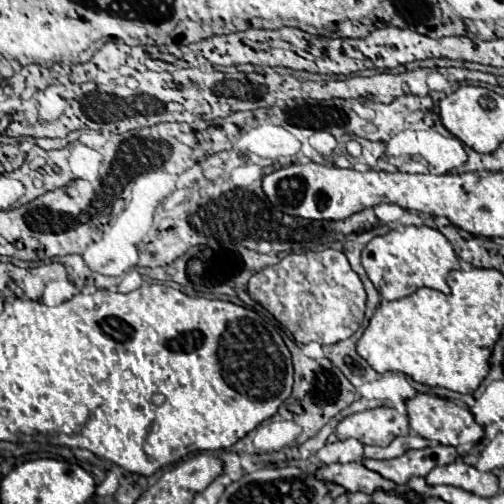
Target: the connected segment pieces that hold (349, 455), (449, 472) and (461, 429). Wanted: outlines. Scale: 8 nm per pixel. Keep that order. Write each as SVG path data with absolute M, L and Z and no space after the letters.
M354 438L344 440L344 442L334 442L334 444L326 444L324 448L318 450L316 458L322 464L334 464L334 462L360 462L362 460L362 444Z
M456 460L446 466L436 466L428 476L428 484L450 484L464 488L476 496L492 496L498 488L498 478L492 472L480 472L474 466L464 464L462 460Z
M418 392L414 398L406 400L406 414L408 414L408 422L410 422L412 432L420 434L426 440L436 440L440 444L450 444L450 446L476 444L484 436L482 426L478 426L474 422L474 416L470 414L468 408L462 408L450 400L442 400L434 394Z

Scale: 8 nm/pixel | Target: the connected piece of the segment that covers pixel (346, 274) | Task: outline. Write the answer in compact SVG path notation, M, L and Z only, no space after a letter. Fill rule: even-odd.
M322 250L322 252L304 252L304 254L288 254L278 264L268 266L256 274L252 274L248 282L248 294L252 300L262 304L286 330L292 332L294 340L300 344L316 340L318 344L336 344L340 340L350 338L364 320L366 308L366 292L358 278L358 274L350 268L344 252L338 250Z

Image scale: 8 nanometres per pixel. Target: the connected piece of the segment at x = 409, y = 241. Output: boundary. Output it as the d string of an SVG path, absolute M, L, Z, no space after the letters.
M406 226L372 238L362 250L362 266L384 300L398 300L410 296L422 286L448 292L446 276L450 270L460 268L460 258L456 256L446 236L440 234L436 228Z

